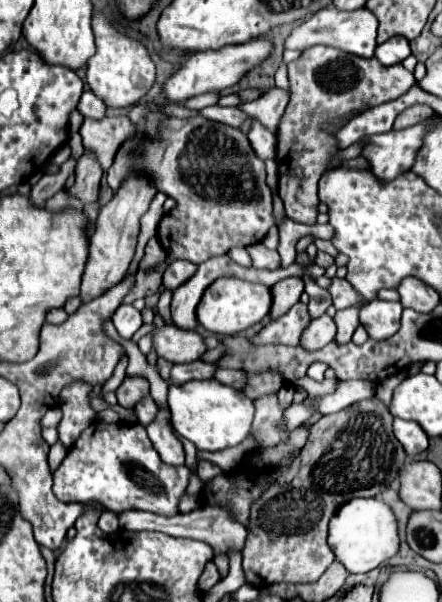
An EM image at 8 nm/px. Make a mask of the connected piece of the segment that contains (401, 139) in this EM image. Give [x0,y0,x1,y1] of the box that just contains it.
[361,125,421,179]

